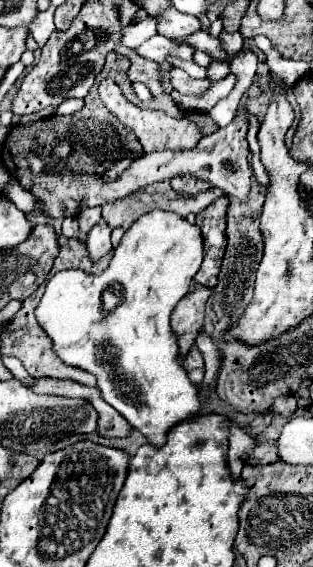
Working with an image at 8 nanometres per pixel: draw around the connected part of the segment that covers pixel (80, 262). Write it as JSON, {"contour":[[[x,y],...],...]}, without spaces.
{"contour":[[[70,238],[64,246],[60,246],[60,252],[56,256],[56,262],[54,262],[54,268],[50,274],[66,270],[66,268],[80,268],[88,274],[100,274],[106,270],[110,258],[112,258],[112,254],[108,252],[106,256],[102,256],[100,260],[94,262],[86,256],[86,246],[78,238]]]}

